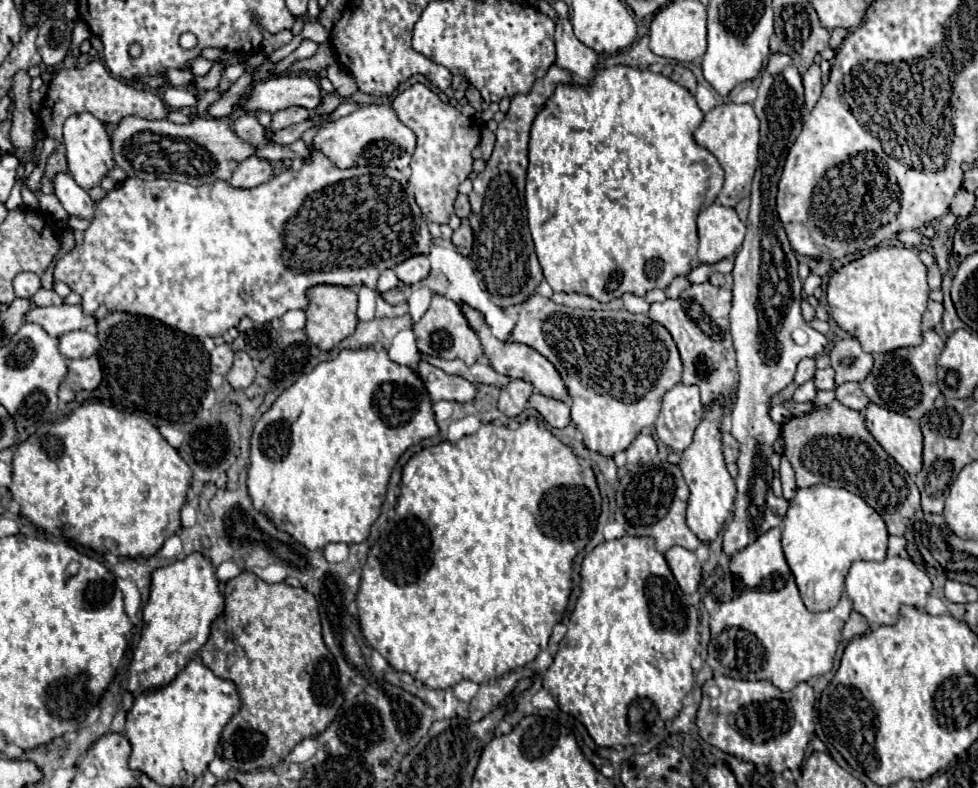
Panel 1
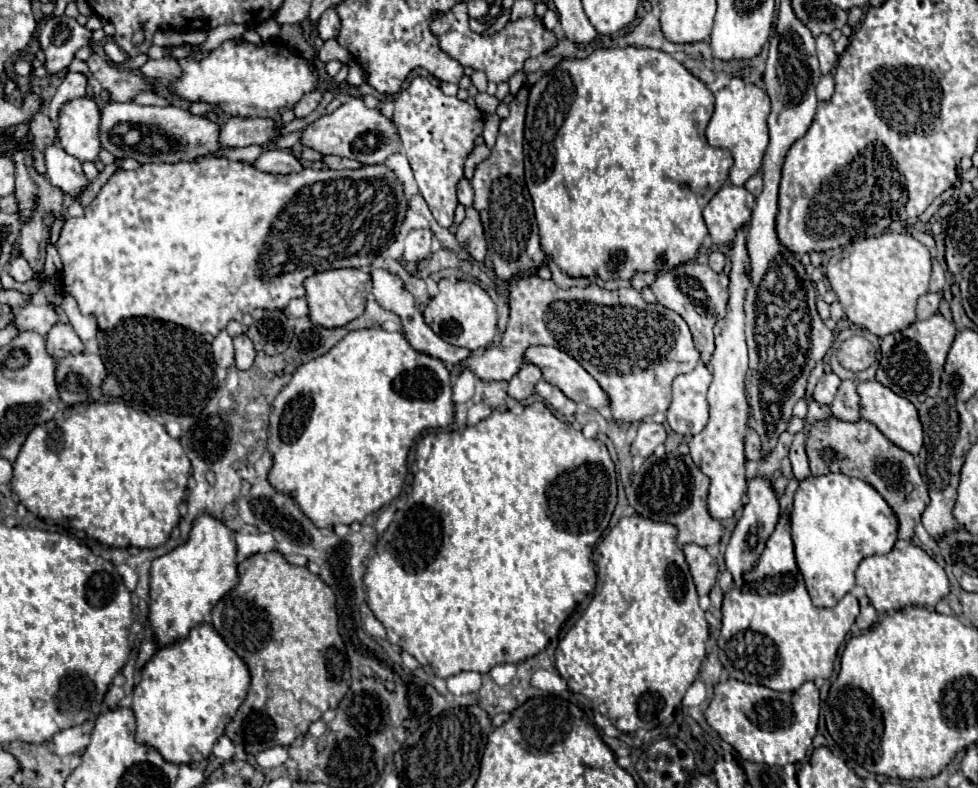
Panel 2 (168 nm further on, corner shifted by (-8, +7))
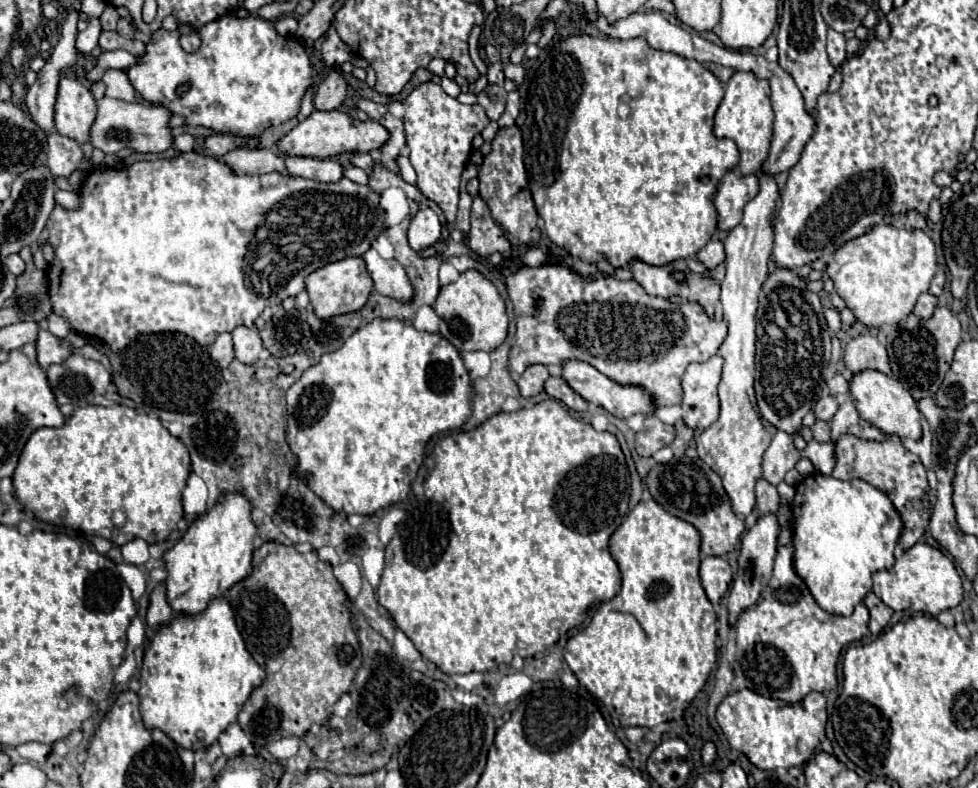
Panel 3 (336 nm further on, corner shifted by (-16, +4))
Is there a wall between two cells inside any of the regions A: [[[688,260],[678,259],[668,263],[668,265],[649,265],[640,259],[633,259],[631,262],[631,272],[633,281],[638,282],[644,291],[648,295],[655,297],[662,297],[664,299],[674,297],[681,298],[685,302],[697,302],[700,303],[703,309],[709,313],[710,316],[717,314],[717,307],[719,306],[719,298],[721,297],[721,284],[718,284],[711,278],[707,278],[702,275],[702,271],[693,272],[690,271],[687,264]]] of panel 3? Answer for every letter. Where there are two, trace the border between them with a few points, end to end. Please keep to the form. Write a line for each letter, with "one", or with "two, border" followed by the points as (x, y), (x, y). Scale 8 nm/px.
A: one

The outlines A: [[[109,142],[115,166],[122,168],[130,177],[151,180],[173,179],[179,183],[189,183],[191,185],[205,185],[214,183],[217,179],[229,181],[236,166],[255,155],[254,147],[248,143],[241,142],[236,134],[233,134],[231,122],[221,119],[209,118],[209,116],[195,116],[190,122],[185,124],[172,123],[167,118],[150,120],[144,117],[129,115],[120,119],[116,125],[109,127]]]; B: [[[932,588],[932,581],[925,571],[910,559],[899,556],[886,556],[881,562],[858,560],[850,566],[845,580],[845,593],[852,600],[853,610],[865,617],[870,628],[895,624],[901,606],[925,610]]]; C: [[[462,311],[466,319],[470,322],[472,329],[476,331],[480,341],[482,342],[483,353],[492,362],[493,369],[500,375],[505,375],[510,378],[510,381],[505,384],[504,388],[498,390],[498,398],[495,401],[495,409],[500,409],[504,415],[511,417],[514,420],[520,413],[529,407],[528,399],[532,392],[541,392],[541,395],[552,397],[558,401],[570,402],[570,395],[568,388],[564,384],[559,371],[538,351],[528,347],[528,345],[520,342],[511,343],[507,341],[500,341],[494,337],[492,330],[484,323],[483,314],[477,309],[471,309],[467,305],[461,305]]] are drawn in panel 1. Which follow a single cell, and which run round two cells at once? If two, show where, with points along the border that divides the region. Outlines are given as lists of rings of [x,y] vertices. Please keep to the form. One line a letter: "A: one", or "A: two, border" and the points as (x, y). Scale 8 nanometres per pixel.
A: one
B: one
C: two, border (510, 380), (512, 378), (523, 378), (536, 390)

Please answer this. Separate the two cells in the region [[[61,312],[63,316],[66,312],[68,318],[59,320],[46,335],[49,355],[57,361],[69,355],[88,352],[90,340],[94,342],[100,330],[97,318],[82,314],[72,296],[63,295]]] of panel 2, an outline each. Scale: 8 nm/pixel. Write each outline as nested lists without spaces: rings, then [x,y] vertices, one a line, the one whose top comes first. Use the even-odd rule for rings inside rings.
[[[63,295],[61,312],[64,316],[66,322],[69,322],[73,326],[78,337],[83,340],[85,343],[90,344],[96,340],[96,334],[99,332],[99,326],[97,318],[94,315],[85,315],[80,312],[78,309],[78,304],[76,299],[69,295]]]
[[[61,319],[50,329],[47,338],[49,355],[57,361],[69,355],[76,355],[88,352],[89,344],[78,337],[73,326]]]

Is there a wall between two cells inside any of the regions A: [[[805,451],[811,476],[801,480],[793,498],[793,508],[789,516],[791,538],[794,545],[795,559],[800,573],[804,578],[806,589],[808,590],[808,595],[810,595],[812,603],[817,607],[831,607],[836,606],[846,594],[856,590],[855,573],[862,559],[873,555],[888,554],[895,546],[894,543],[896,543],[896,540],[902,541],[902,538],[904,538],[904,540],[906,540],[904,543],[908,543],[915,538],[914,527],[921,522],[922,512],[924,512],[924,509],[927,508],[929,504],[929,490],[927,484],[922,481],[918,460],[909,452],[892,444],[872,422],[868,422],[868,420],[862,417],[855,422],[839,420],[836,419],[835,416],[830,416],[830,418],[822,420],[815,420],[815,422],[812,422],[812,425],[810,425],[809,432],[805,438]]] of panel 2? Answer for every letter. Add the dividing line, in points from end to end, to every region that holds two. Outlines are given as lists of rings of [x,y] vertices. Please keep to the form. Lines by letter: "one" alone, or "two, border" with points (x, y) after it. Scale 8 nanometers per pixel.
A: two, border (811, 476), (841, 472), (869, 483), (895, 515), (897, 520), (896, 537), (898, 539)

